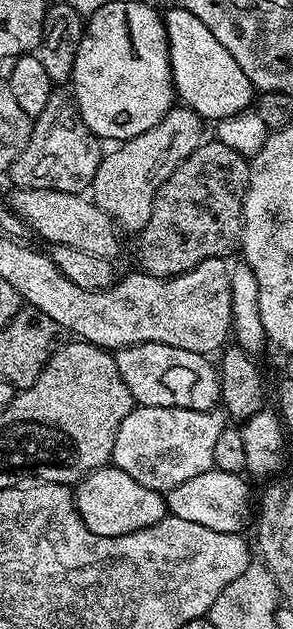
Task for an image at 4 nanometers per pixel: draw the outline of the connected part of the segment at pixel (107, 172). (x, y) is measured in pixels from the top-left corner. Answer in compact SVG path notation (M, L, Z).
M176 105L149 132L128 138L102 155L99 167L89 187L90 197L96 206L102 208L120 231L142 232L149 224L153 212L153 200L165 184L167 177L186 160L204 141L204 119L188 110L186 106Z

